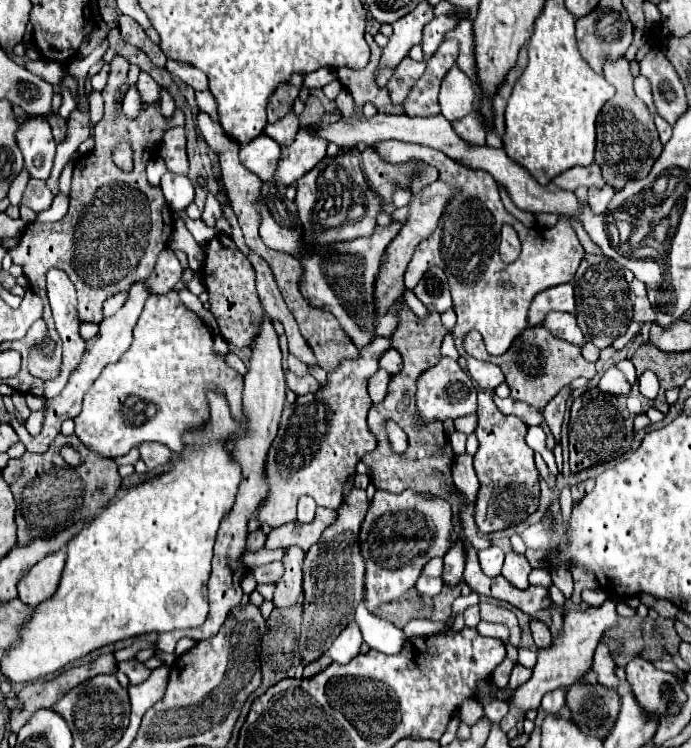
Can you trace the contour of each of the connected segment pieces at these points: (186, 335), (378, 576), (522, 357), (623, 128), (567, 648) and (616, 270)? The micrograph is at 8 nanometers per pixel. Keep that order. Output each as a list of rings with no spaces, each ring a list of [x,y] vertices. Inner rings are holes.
[[[175,290],[167,294],[153,294],[145,302],[129,350],[115,364],[105,366],[101,376],[85,394],[83,410],[75,418],[75,434],[91,452],[105,458],[119,458],[143,442],[161,442],[173,452],[179,452],[181,432],[185,432],[185,428],[195,428],[201,420],[205,420],[205,416],[209,416],[203,398],[205,388],[223,390],[233,412],[241,412],[241,374],[229,368],[221,354],[213,352],[213,334],[209,332],[209,326],[181,304]]]
[[[375,492],[369,512],[361,524],[359,544],[367,564],[365,572],[365,602],[373,612],[379,604],[393,602],[401,598],[409,588],[415,586],[427,560],[445,556],[451,548],[453,516],[451,504],[439,496],[429,496],[423,492]]]
[[[543,326],[525,328],[525,332],[519,334],[513,340],[511,348],[501,356],[491,356],[485,350],[485,344],[483,344],[483,338],[481,338],[479,332],[469,332],[465,336],[465,350],[473,358],[489,360],[489,362],[497,364],[505,374],[505,382],[511,388],[511,396],[515,400],[523,400],[527,404],[533,404],[535,408],[541,408],[541,410],[563,386],[567,386],[575,378],[579,378],[579,376],[593,378],[595,376],[595,364],[583,360],[579,346],[569,344],[561,338],[555,338]]]
[[[625,58],[617,60],[617,62],[609,60],[609,64],[605,64],[605,68],[603,68],[603,76],[605,76],[605,80],[609,80],[609,84],[615,86],[617,94],[605,104],[605,108],[601,110],[601,114],[597,118],[595,162],[601,168],[605,184],[613,186],[619,192],[619,190],[623,190],[625,182],[641,180],[651,172],[655,160],[659,158],[659,154],[663,150],[663,144],[655,130],[653,114],[649,112],[645,102],[641,98],[637,98],[637,94],[633,90],[633,74],[631,74],[629,62]]]
[[[607,600],[605,604],[597,608],[587,608],[587,610],[567,610],[563,614],[563,634],[553,640],[553,648],[549,650],[539,650],[537,652],[537,666],[533,668],[531,680],[515,688],[509,696],[509,712],[501,720],[501,730],[509,732],[517,726],[519,718],[527,714],[527,710],[539,708],[541,698],[555,688],[569,688],[573,686],[589,668],[593,660],[593,652],[605,634],[605,630],[613,628],[617,624],[617,612],[615,612],[615,600]]]
[[[585,254],[581,266],[573,278],[577,296],[577,324],[583,330],[585,340],[597,348],[607,348],[617,336],[625,334],[633,318],[633,300],[629,296],[629,284],[623,276],[623,268],[603,254]]]

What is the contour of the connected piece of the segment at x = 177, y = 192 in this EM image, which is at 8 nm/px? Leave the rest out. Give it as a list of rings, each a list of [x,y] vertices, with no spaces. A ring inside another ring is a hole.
[[[169,170],[161,176],[161,190],[163,190],[165,198],[167,198],[167,204],[175,212],[185,210],[195,198],[193,182],[187,176],[175,174],[175,172],[169,172]]]

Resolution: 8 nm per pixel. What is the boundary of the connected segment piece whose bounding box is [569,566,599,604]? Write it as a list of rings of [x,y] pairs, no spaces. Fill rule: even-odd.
[[[571,566],[571,574],[573,574],[573,594],[571,594],[569,600],[571,600],[573,604],[581,604],[581,592],[583,592],[585,588],[597,590],[599,584],[597,584],[597,580],[595,580],[593,574],[585,572],[585,570],[579,568],[579,566]]]

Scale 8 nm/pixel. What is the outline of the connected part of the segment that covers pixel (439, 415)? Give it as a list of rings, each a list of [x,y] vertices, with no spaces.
[[[443,356],[435,366],[427,368],[417,378],[415,406],[417,406],[417,426],[435,420],[447,420],[447,418],[455,420],[459,416],[469,416],[477,410],[477,388],[455,360]]]

